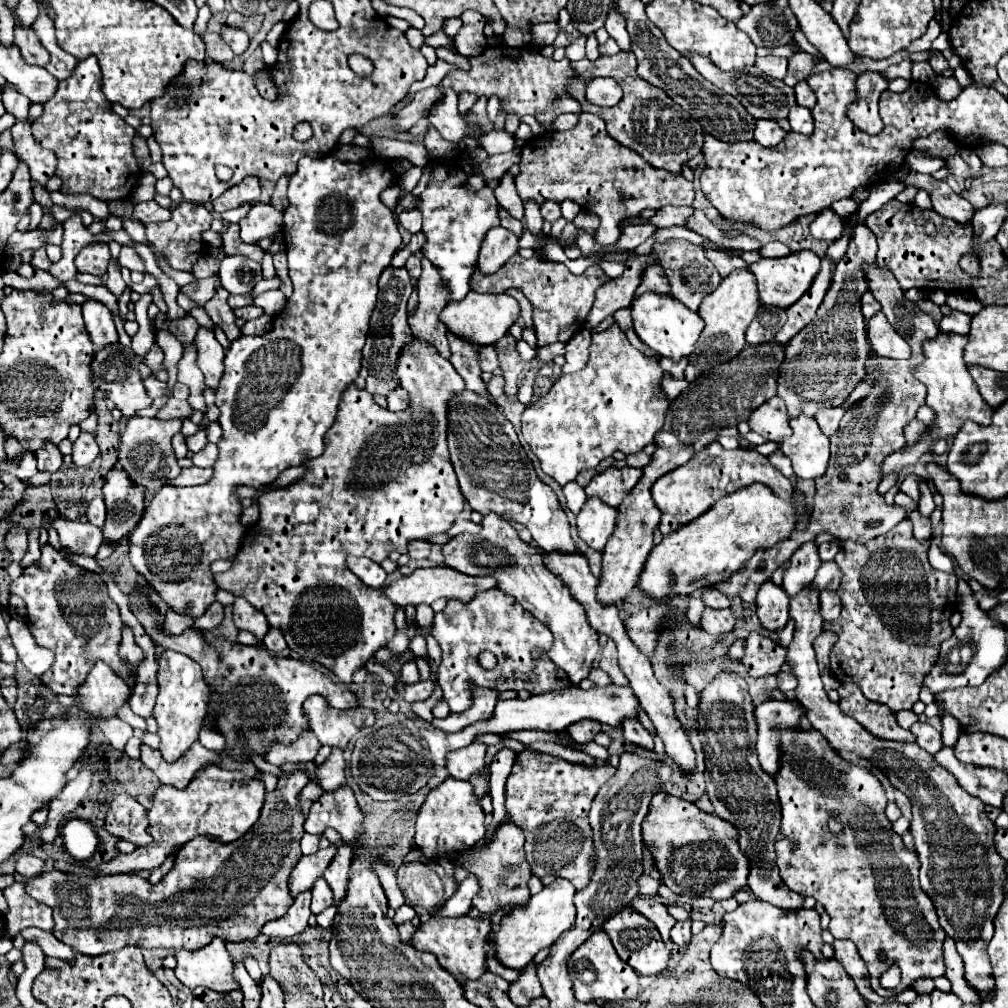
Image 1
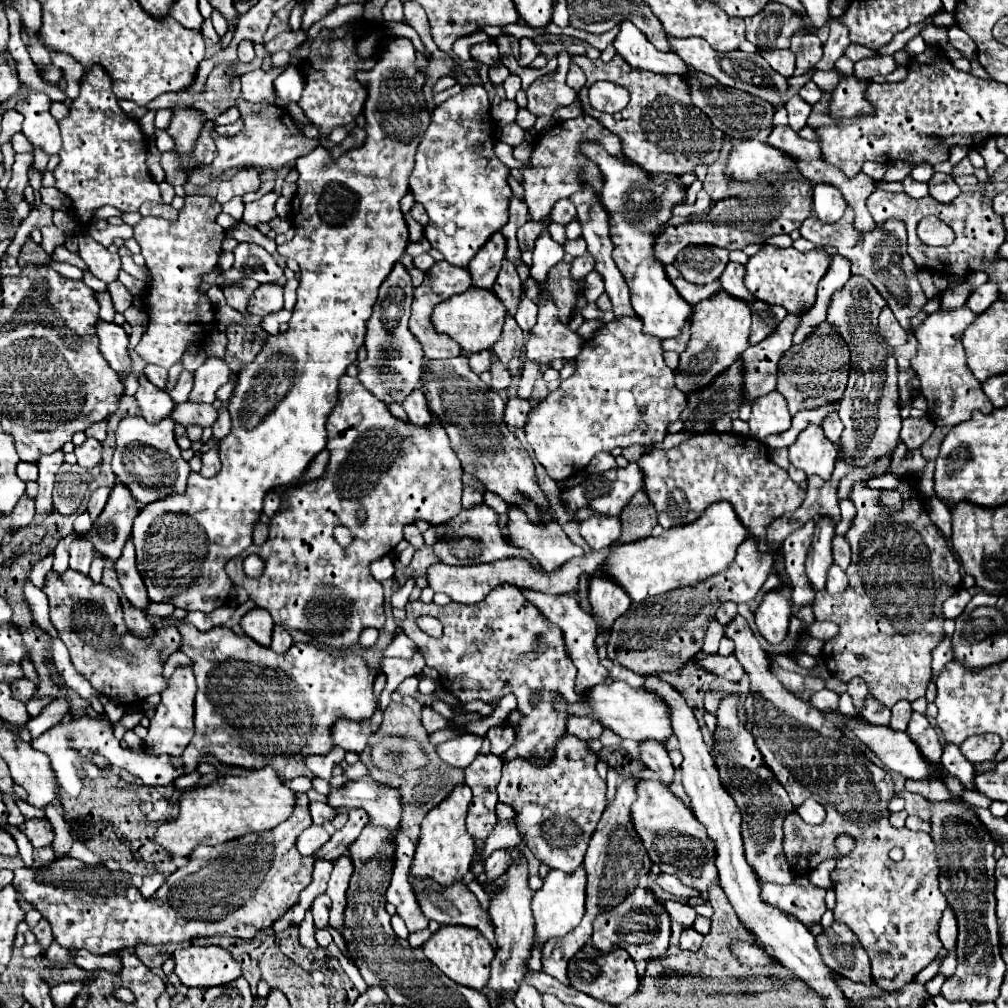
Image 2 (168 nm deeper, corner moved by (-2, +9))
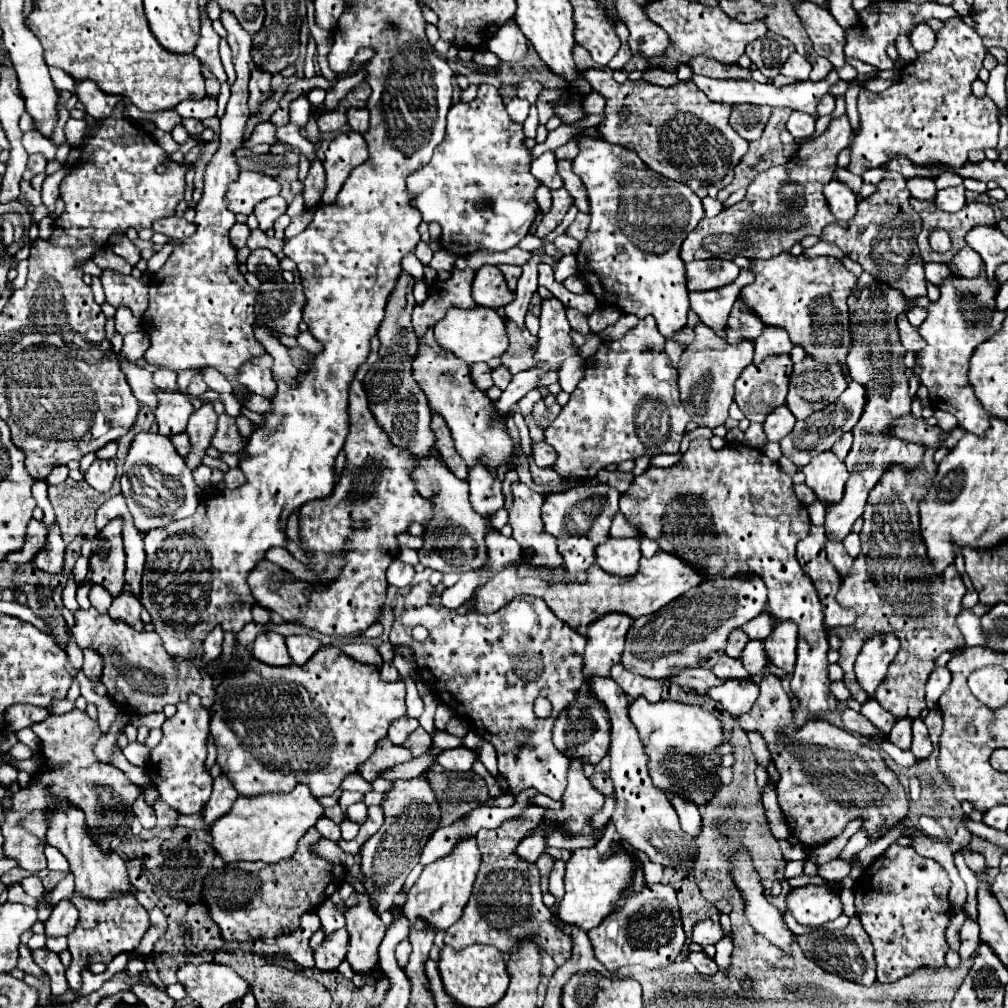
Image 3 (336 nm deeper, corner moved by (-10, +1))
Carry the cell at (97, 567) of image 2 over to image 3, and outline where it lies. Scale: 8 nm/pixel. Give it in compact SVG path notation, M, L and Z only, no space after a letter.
M95 585L95 587L91 589L89 599L91 599L91 605L93 605L95 609L99 609L101 613L107 613L113 597L111 597L111 593L109 593L103 585Z

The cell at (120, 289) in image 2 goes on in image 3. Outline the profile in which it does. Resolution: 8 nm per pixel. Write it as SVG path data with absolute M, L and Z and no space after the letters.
M119 307L117 315L115 315L115 327L121 335L127 335L131 331L139 331L141 329L141 319L135 317L127 307Z

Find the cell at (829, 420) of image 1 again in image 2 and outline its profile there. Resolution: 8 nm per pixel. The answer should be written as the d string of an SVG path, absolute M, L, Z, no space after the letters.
M831 413L831 415L823 421L821 427L823 427L823 431L825 431L825 437L827 437L831 443L837 445L839 437L841 437L841 431L843 431L843 423L841 423L839 415L837 415L837 413Z

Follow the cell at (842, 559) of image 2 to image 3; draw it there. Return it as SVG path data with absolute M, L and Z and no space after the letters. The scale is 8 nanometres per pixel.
M857 533L847 535L847 539L843 541L843 545L845 545L847 553L849 553L853 559L855 559L855 557L861 553L861 543L859 543L859 535L857 535Z

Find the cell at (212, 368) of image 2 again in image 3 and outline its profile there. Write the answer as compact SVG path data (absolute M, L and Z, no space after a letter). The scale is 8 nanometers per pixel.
M203 399L203 405L199 409L195 409L193 415L189 417L187 433L191 437L191 453L185 459L189 469L195 469L201 463L205 449L211 443L211 435L215 433L215 419L217 419L217 413L213 411L211 401L207 401L207 399Z

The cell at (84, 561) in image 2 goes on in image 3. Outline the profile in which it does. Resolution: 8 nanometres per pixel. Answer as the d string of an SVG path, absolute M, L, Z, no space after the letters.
M85 581L85 583L81 583L79 587L77 587L77 603L79 603L79 607L81 609L89 609L89 591L91 591L91 587L93 587L93 581Z

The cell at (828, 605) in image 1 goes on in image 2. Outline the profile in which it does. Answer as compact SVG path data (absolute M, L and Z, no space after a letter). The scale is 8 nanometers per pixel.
M835 563L831 565L831 571L827 573L827 587L825 587L831 595L839 595L847 589L847 575L841 567L835 567Z

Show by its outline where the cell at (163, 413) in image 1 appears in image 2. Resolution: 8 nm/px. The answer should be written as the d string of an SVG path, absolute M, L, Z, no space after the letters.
M185 401L173 409L171 419L183 427L201 425L205 429L205 427L213 427L213 423L217 421L217 411L213 409L213 405Z

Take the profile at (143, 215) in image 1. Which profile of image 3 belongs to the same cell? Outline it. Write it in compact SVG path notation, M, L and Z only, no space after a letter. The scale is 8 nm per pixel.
M163 217L153 223L153 231L163 233L171 239L185 239L195 233L195 225L187 223L183 217Z

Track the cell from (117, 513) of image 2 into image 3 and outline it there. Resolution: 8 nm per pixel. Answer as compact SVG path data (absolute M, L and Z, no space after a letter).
M117 517L99 531L93 539L93 553L89 559L91 579L103 585L113 597L117 597L123 587L123 571L125 571L125 551L123 551L123 519Z

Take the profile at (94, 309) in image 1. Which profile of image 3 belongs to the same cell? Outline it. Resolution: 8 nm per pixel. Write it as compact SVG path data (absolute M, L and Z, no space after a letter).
M119 353L119 365L121 365L121 371L123 371L125 377L127 377L127 383L129 383L131 389L133 389L133 395L135 395L141 403L145 403L145 405L149 405L149 407L153 409L153 407L157 405L157 397L153 397L153 395L155 395L155 385L153 385L153 381L151 381L151 371L139 367L139 365L133 363L133 361L127 361L121 353Z

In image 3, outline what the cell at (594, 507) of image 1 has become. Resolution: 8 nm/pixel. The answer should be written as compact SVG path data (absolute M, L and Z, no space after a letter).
M607 537L605 543L597 547L597 565L609 573L631 577L639 567L639 541L633 537Z

